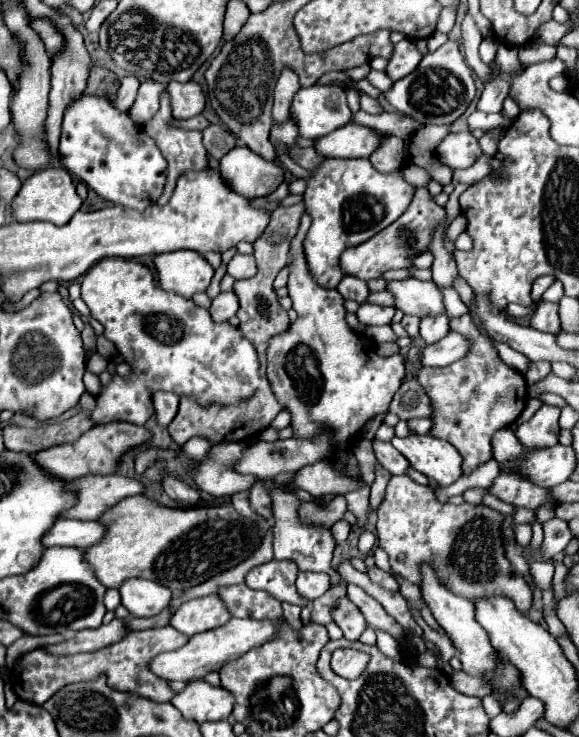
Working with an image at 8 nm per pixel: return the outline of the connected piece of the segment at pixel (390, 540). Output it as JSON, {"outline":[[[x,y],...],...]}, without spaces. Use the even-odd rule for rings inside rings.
{"outline":[[[392,476],[378,508],[378,544],[388,552],[392,572],[410,584],[422,584],[422,564],[428,564],[438,580],[466,600],[480,600],[488,596],[508,596],[518,612],[528,614],[532,608],[532,588],[522,576],[512,572],[506,558],[502,538],[504,514],[484,504],[444,504],[438,502],[430,486],[420,486],[404,476]]]}

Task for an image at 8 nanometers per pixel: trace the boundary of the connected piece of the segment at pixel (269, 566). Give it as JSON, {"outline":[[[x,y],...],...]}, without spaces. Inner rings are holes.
{"outline":[[[270,560],[248,572],[246,586],[252,590],[264,590],[280,602],[306,606],[310,600],[302,598],[296,592],[296,586],[294,586],[296,574],[298,574],[298,568],[296,568],[296,564],[292,564],[292,560],[288,560],[288,562],[286,560]]]}

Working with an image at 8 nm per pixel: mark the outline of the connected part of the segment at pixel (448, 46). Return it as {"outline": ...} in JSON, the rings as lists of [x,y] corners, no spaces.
{"outline":[[[448,40],[436,52],[426,54],[414,72],[394,82],[384,96],[390,106],[418,120],[420,124],[452,124],[466,112],[468,104],[474,100],[476,86],[474,86],[472,70],[466,66],[458,50],[458,44]]]}

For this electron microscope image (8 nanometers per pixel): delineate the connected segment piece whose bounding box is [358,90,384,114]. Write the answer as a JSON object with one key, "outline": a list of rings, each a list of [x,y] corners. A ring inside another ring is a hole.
{"outline":[[[358,90],[360,92],[360,100],[362,100],[362,110],[368,112],[368,114],[382,114],[384,108],[380,106],[380,102],[376,98],[370,98],[366,92]]]}

